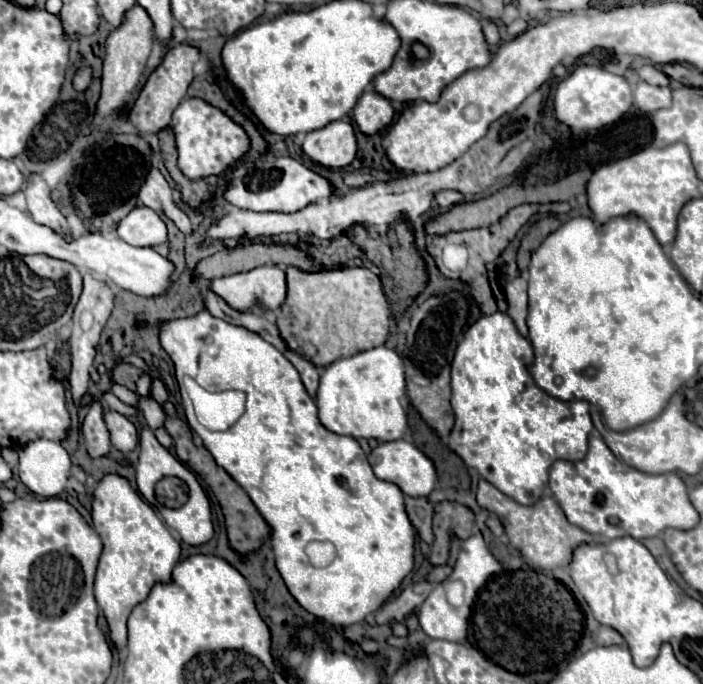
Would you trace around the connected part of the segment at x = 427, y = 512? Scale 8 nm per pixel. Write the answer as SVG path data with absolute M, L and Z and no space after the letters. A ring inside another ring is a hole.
M404 498L404 508L406 514L414 526L414 532L420 536L420 540L424 540L426 544L432 544L434 536L432 536L432 514L434 514L434 506L428 498Z

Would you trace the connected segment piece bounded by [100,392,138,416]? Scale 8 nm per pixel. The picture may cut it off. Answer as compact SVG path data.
M104 392L100 398L102 398L102 402L106 404L106 408L116 410L116 412L120 412L120 414L124 414L124 416L136 416L136 414L138 414L138 410L136 410L136 408L126 406L126 404L124 404L124 402L120 402L112 392Z

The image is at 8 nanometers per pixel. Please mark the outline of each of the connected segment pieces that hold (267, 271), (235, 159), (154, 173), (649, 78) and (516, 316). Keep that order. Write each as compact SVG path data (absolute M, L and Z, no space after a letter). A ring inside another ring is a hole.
M256 266L248 272L216 278L210 290L236 310L248 310L252 306L278 310L286 300L286 274L278 266Z
M184 98L172 114L172 130L178 150L178 168L188 180L202 180L218 176L238 164L250 150L250 138L242 126L232 122L220 108L204 102L202 98Z
M152 168L152 170L148 172L148 178L146 178L144 186L140 188L138 198L142 200L144 206L148 206L148 208L152 208L152 210L156 210L156 212L158 212L158 210L166 212L166 214L174 220L174 224L178 226L178 230L180 230L182 234L186 234L186 236L194 234L192 222L190 222L188 216L176 206L176 202L174 202L174 198L172 198L172 188L168 186L168 182L166 182L166 178L160 174L160 170Z
M640 66L638 68L638 76L648 82L648 84L654 84L654 86L670 86L672 80L662 72L662 70L656 70L654 66Z
M518 276L506 284L506 302L508 302L508 314L514 320L516 328L522 336L528 334L526 328L526 314L528 314L528 282L524 276Z

